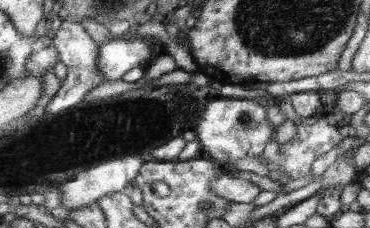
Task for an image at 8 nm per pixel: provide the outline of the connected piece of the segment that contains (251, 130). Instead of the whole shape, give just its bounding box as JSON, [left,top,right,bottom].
[197,97,273,168]

